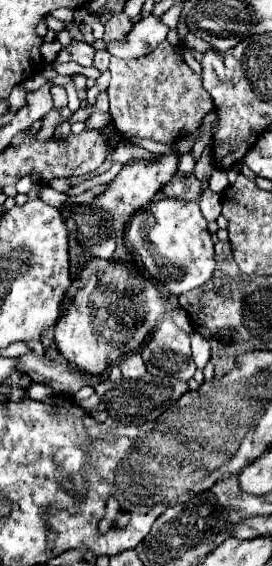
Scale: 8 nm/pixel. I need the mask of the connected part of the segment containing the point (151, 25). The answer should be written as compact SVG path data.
M143 18L137 22L125 40L109 42L105 48L111 56L131 60L149 54L153 48L161 44L161 40L167 38L169 28L159 18Z

